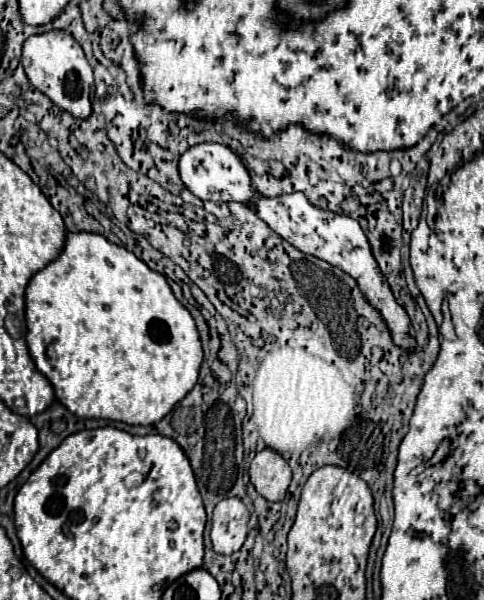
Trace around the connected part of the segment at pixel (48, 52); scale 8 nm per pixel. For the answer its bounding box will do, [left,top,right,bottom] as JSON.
[22,29,94,119]

